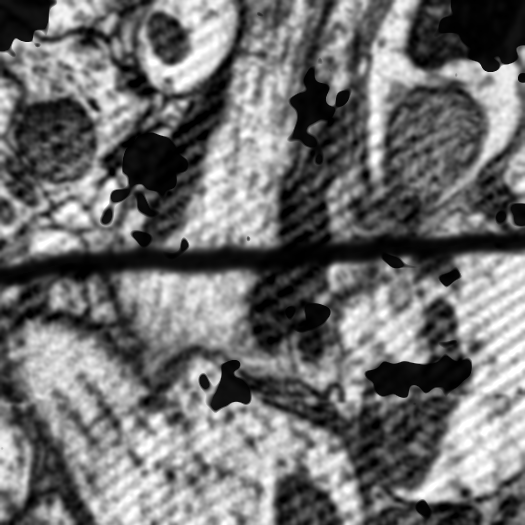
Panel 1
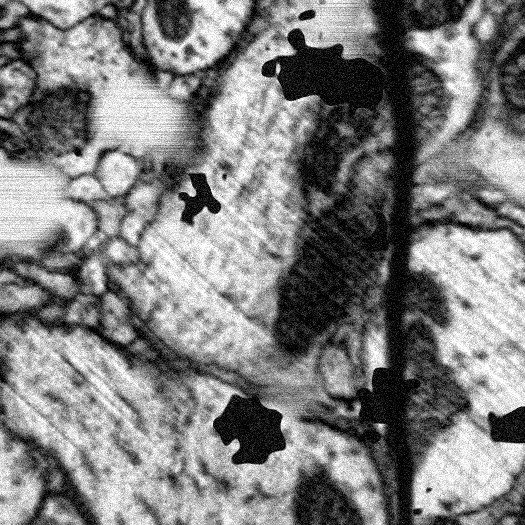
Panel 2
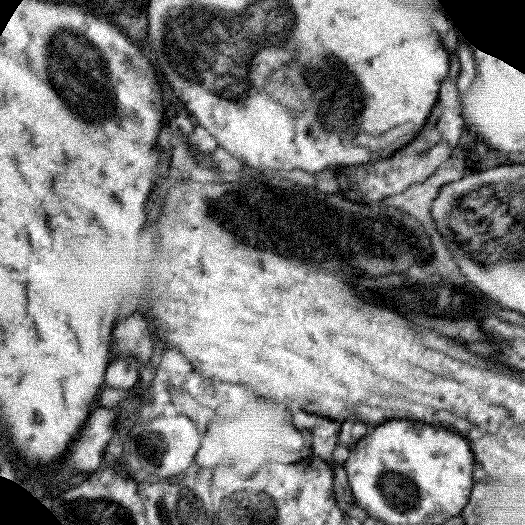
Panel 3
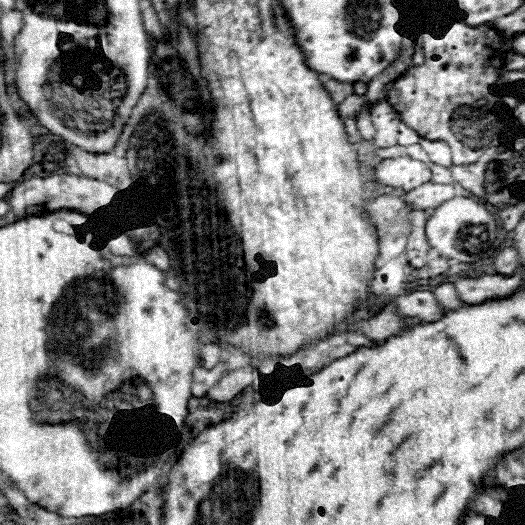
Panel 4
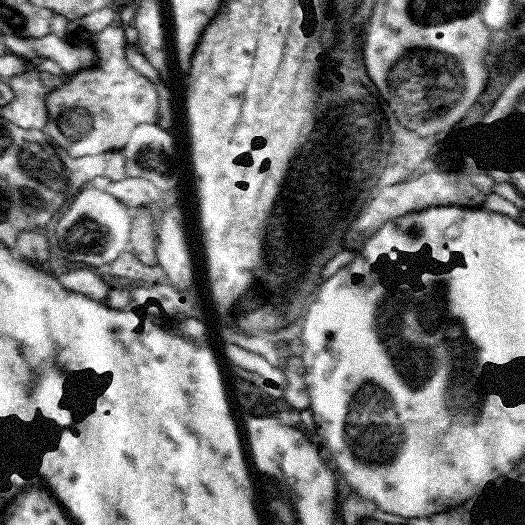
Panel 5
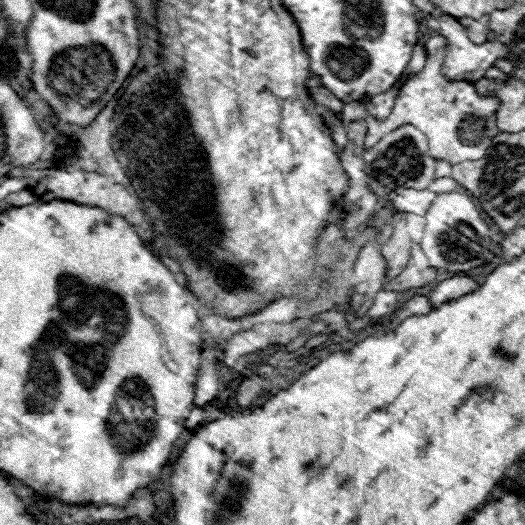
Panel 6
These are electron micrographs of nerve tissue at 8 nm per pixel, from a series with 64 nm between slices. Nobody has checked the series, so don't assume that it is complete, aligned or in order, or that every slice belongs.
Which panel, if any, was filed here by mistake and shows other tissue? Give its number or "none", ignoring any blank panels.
none

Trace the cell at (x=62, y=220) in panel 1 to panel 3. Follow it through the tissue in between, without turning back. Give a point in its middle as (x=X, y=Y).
(x=212, y=447)

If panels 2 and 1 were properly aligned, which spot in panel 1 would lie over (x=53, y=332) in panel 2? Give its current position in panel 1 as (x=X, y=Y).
(x=44, y=310)

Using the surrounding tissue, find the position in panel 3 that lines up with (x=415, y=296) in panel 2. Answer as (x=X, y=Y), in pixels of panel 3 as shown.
(x=343, y=100)

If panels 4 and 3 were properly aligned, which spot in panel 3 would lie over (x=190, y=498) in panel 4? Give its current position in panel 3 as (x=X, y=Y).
(x=116, y=64)

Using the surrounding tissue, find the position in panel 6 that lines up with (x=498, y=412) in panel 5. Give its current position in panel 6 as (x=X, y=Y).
(x=10, y=409)

